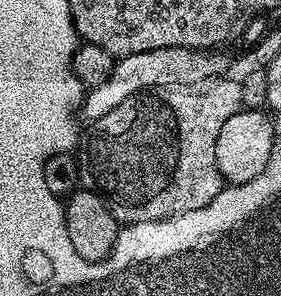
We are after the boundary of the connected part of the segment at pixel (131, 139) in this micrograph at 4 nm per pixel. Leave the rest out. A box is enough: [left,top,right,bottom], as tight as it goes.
[82,78,244,225]

